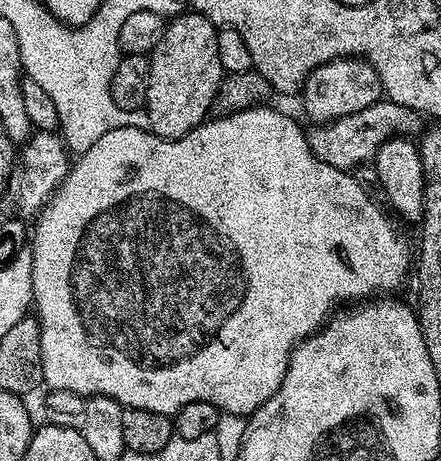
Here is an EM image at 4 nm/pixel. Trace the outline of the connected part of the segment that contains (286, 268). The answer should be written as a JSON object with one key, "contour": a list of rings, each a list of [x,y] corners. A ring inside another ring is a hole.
{"contour":[[[270,105],[254,106],[245,112],[231,115],[229,118],[212,117],[206,122],[202,122],[195,130],[190,130],[183,138],[165,139],[158,138],[152,134],[150,129],[142,126],[126,126],[117,128],[113,132],[105,132],[93,148],[89,148],[84,154],[78,155],[74,159],[73,165],[68,169],[66,178],[60,182],[55,193],[46,206],[39,211],[35,226],[35,239],[29,243],[29,249],[33,256],[33,310],[39,319],[41,328],[41,364],[43,365],[43,381],[52,390],[68,390],[77,392],[84,396],[102,396],[111,398],[120,406],[126,408],[145,408],[149,412],[158,414],[174,415],[185,404],[193,404],[196,400],[209,400],[216,408],[224,414],[242,414],[250,416],[261,404],[265,404],[281,388],[281,380],[287,371],[287,365],[291,359],[291,354],[295,347],[305,338],[310,338],[316,330],[320,329],[328,321],[329,315],[340,304],[351,304],[356,300],[367,300],[380,292],[395,292],[395,289],[407,278],[407,269],[413,266],[413,250],[407,247],[405,239],[399,235],[397,227],[391,223],[392,215],[388,213],[382,205],[378,206],[357,183],[351,179],[352,175],[345,170],[338,170],[329,164],[322,162],[307,142],[307,134],[293,119],[287,114],[282,114],[279,110],[270,110]],[[79,282],[87,282],[87,306],[83,303],[83,290],[79,287]]]}

